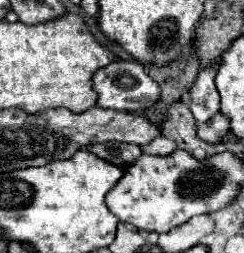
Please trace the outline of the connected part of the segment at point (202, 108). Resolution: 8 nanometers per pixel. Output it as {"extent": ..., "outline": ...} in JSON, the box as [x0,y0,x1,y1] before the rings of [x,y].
{"extent":[189,61,219,123],"outline":[[[219,61],[209,63],[205,69],[199,71],[193,87],[189,89],[191,99],[191,113],[197,119],[197,123],[209,121],[219,111],[219,95],[215,87],[215,75],[217,75]]]}

